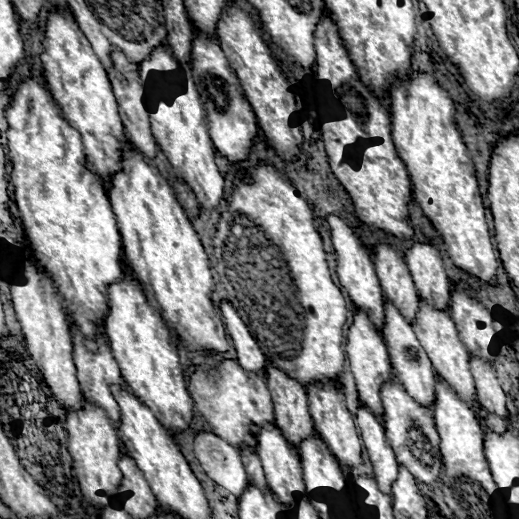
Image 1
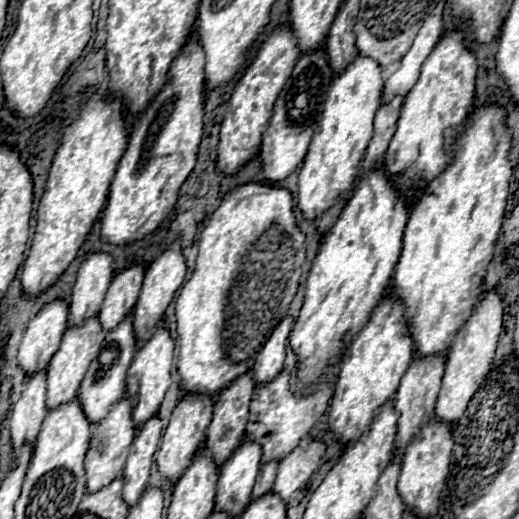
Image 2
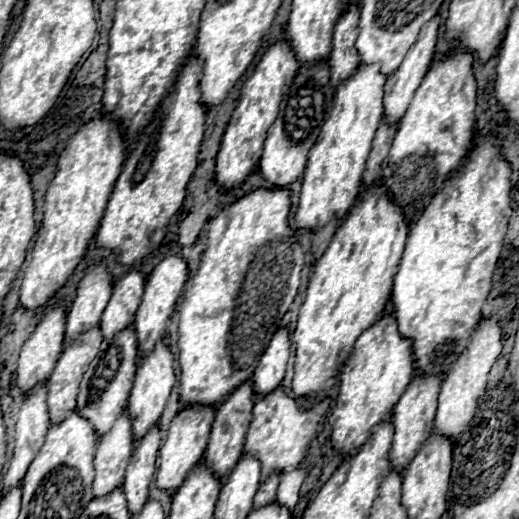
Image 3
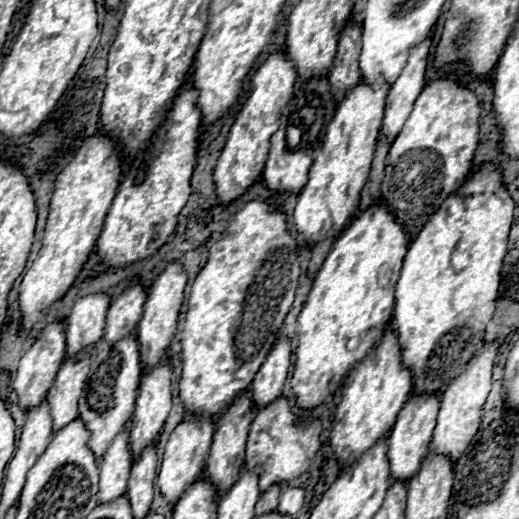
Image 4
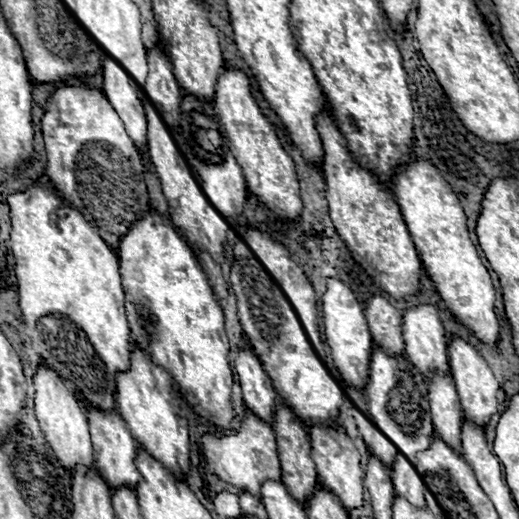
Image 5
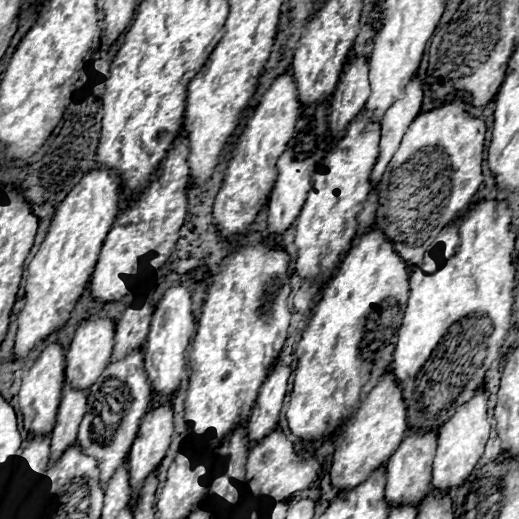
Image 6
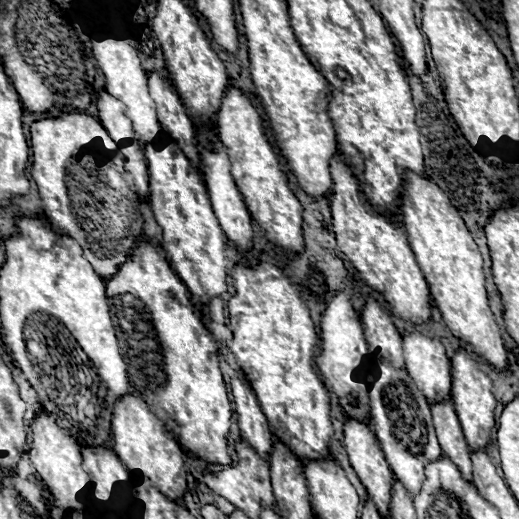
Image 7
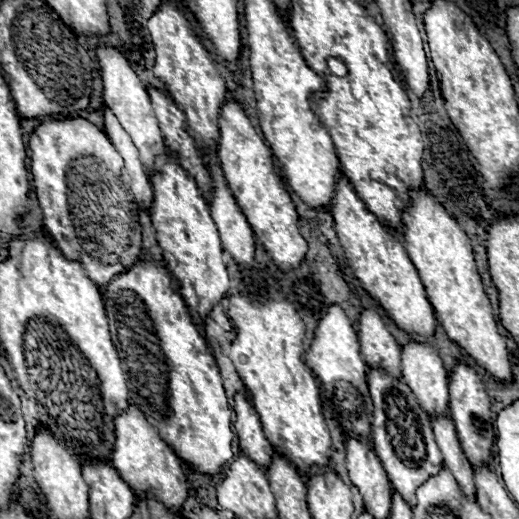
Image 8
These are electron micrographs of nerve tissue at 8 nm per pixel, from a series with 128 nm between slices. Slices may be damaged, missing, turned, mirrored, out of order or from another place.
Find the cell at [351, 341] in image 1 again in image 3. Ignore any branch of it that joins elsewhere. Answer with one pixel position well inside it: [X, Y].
[155, 377]

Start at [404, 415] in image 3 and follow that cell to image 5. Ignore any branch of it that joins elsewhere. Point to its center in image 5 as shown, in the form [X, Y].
[114, 448]

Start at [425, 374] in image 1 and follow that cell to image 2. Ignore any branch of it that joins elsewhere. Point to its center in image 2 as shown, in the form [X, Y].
[105, 384]

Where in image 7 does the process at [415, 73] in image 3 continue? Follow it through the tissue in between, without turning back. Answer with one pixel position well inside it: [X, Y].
[111, 112]

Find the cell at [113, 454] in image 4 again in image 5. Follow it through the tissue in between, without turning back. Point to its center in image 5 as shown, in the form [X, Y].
[406, 476]

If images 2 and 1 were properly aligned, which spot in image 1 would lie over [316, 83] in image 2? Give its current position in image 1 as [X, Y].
[202, 83]

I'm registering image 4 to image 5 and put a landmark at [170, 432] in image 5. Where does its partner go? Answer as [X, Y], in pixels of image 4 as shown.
[353, 436]

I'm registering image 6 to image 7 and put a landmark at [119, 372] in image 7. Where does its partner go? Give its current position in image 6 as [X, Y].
[399, 372]

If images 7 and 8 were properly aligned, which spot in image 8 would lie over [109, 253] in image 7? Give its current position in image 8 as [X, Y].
[109, 253]

